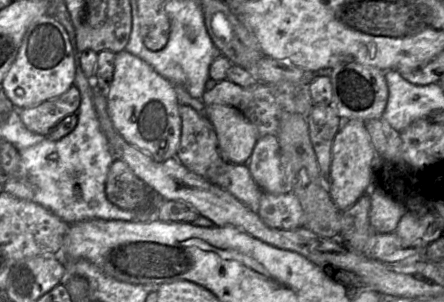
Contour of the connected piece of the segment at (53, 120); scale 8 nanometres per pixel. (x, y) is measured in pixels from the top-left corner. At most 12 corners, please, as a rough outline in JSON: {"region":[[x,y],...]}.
{"region":[[80,92],[17,109],[25,127],[47,136],[66,116],[77,114]]}

